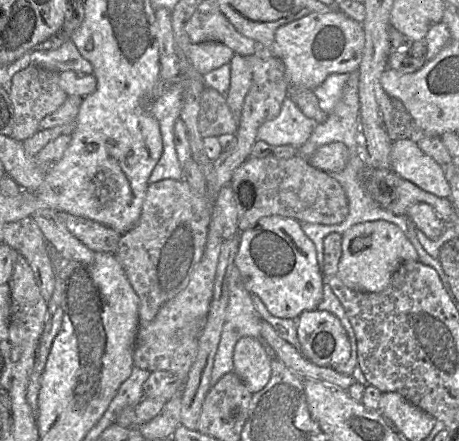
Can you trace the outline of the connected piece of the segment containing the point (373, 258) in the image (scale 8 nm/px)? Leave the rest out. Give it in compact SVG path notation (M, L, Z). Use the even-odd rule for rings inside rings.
M383 220L363 222L353 225L342 235L342 256L338 264L337 276L350 289L359 292L379 293L388 287L398 267L411 261L419 261L418 254L398 226Z

